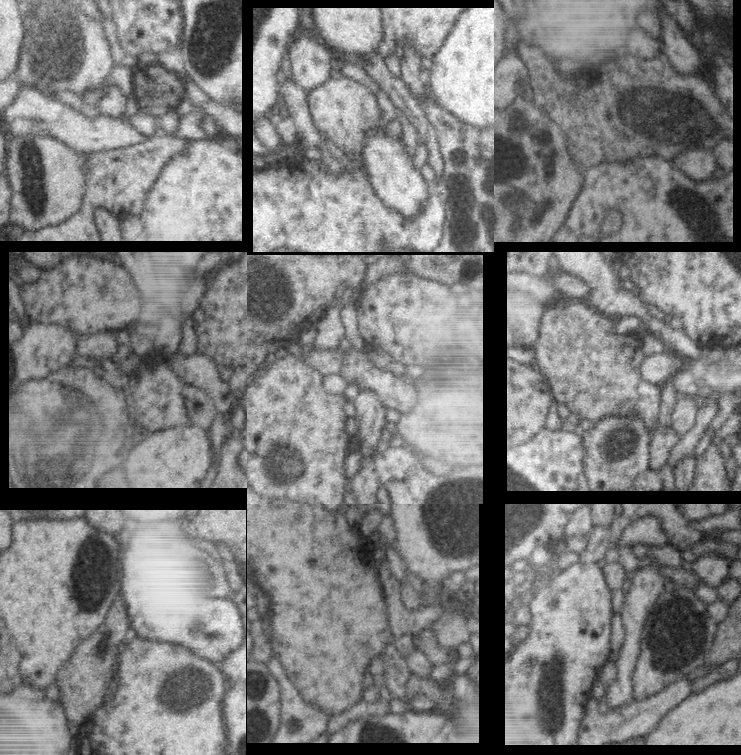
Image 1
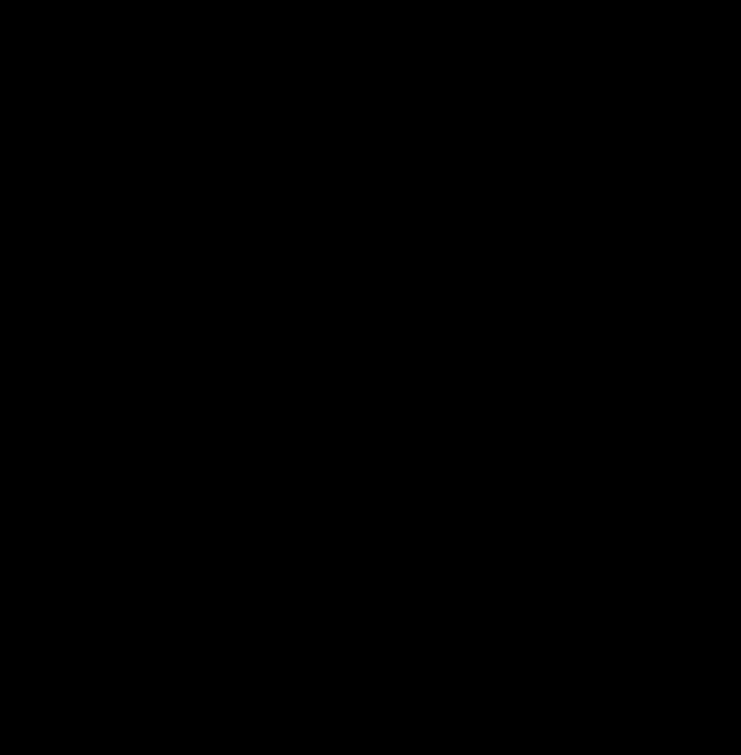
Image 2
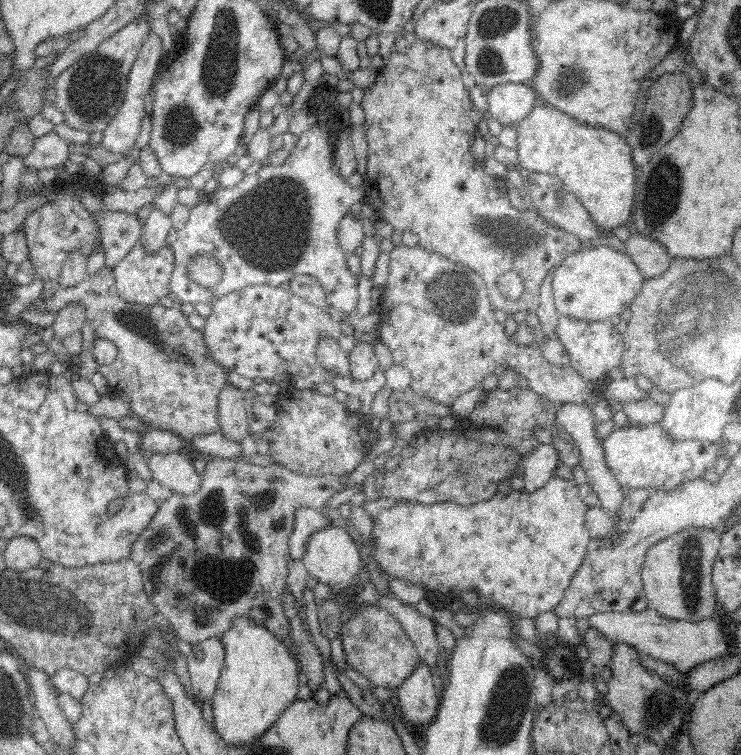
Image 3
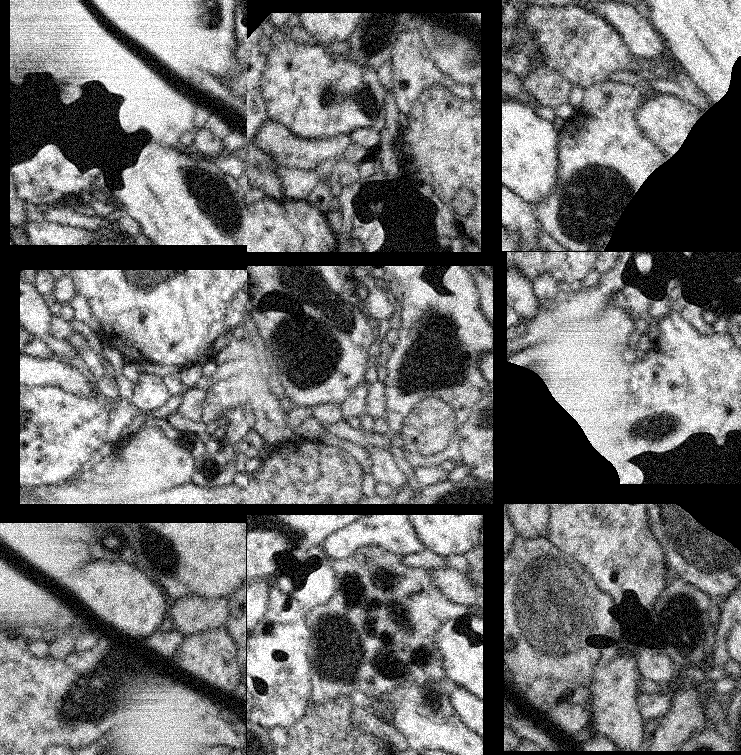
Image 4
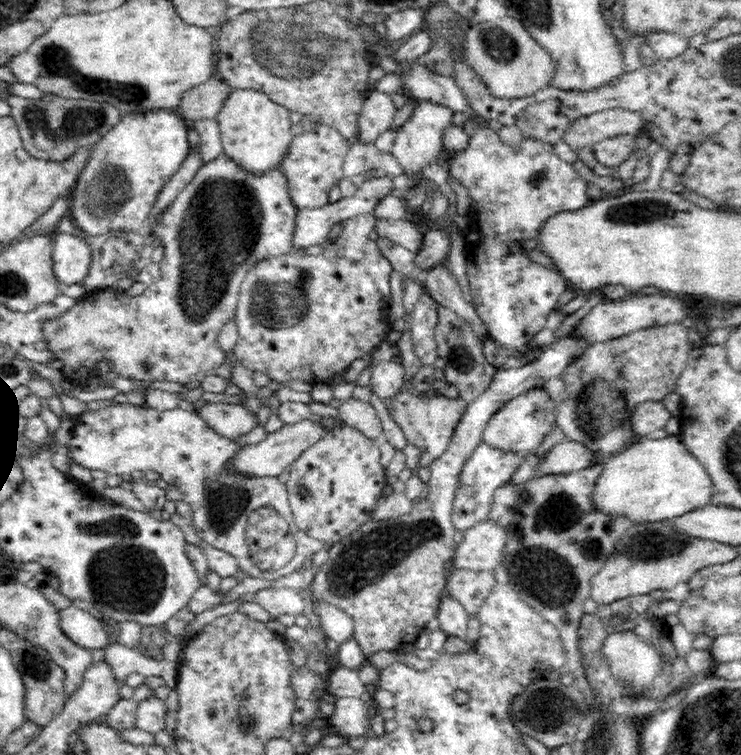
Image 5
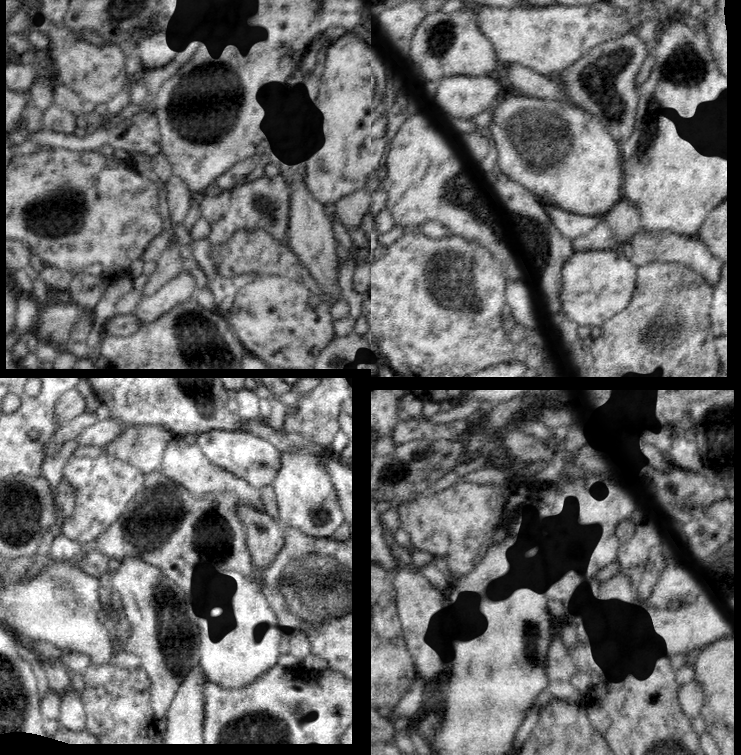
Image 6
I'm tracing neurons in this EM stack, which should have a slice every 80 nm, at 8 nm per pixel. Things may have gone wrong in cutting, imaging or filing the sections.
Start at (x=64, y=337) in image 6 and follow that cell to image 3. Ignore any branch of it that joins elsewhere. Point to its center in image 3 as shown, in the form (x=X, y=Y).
(x=4, y=342)

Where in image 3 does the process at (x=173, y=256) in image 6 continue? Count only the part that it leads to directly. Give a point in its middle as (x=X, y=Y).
(x=155, y=231)

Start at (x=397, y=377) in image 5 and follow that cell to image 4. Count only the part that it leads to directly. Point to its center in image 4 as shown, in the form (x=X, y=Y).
(x=150, y=392)

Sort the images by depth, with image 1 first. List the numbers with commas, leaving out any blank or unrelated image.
1, 3, 4, 5, 6

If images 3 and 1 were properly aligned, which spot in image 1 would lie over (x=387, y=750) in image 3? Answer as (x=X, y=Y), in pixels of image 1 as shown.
(x=337, y=14)

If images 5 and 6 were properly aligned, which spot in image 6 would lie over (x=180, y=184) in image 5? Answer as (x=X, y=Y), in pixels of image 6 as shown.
(x=539, y=210)

